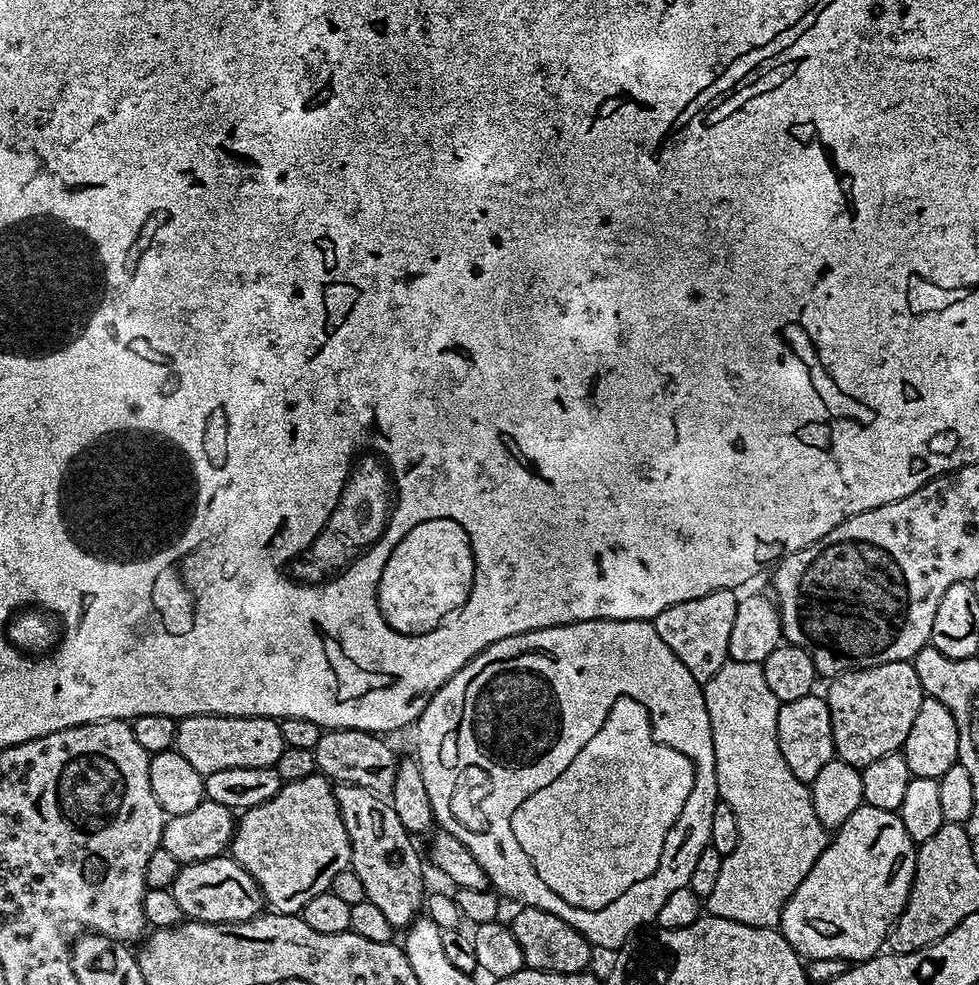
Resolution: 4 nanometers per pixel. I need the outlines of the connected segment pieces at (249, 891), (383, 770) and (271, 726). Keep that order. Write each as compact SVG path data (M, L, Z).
M228 854L181 866L170 891L188 920L201 920L207 924L241 924L262 912L260 887L252 875Z
M349 728L321 731L314 749L318 772L336 784L353 784L354 786L362 786L366 790L376 793L378 796L387 797L396 784L396 765L398 763L398 755L396 756L395 750L384 740L387 739L381 738L379 735L370 732L355 732Z
M185 716L176 725L174 750L203 776L241 766L275 768L285 747L280 721L269 716Z

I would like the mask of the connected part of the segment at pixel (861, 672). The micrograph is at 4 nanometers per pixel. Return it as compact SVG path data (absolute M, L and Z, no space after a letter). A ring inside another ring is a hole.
M903 660L860 668L835 677L829 684L826 699L837 759L862 770L903 747L925 697L915 663Z

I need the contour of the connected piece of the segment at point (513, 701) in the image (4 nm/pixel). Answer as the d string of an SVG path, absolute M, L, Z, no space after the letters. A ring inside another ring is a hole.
M587 620L577 624L563 624L557 628L534 630L526 634L511 636L503 639L502 642L496 642L486 650L479 652L467 666L458 670L458 674L454 674L454 678L447 680L430 697L421 711L420 719L414 725L414 731L416 731L414 756L420 762L422 782L426 782L426 794L430 794L430 806L435 823L449 836L458 838L458 842L466 845L470 854L474 854L474 858L478 858L478 866L482 866L491 887L501 897L509 896L512 900L521 900L519 902L521 905L546 910L558 918L567 920L573 928L584 935L589 945L595 946L597 949L599 949L598 947L612 948L611 950L619 949L629 943L631 936L628 935L631 932L638 931L643 924L651 925L654 913L662 910L666 898L670 898L670 894L674 894L674 890L688 887L690 874L694 874L694 865L697 864L698 858L702 858L702 850L710 847L710 825L714 819L714 806L718 802L718 793L716 791L716 759L712 745L712 727L704 701L704 690L701 681L696 680L694 674L690 674L690 670L686 670L686 666L682 666L682 662L678 662L678 654L674 654L674 650L670 650L670 646L666 646L666 642L662 642L662 638L658 638L655 623L647 620ZM608 728L620 728L627 736L632 736L632 731L638 730L640 740L652 740L650 733L652 728L656 728L656 744L660 744L660 748L668 748L668 744L672 744L672 748L680 748L680 752L684 752L684 756L692 756L690 763L696 766L696 780L702 780L702 782L700 788L690 790L690 794L686 798L686 806L682 806L674 826L666 834L666 842L662 846L662 854L660 855L660 865L656 867L654 874L647 876L642 882L630 886L607 907L595 909L580 905L580 880L576 880L576 876L560 876L560 872L552 872L552 868L544 868L544 864L552 864L552 860L548 860L548 856L544 856L544 860L526 858L526 854L532 852L532 848L536 848L536 812L528 812L528 799L532 792L538 790L538 780L543 780L549 772L560 772L560 768L566 768L566 758L574 758L574 752L580 752L582 740L588 740L589 735L612 736L612 732ZM496 788L504 788L504 796L500 796L500 792L496 792ZM496 800L498 803L504 804L504 812L508 812L508 828L500 828L500 820L496 820Z

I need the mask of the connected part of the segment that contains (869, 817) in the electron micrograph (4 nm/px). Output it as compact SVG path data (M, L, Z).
M864 804L841 828L835 829L826 850L810 866L810 874L802 878L802 886L786 902L782 910L779 932L790 942L790 946L801 957L809 961L816 959L842 959L849 962L871 960L885 947L888 932L892 929L906 906L912 889L916 869L917 845L913 844L906 826L902 826L899 812L878 810Z

